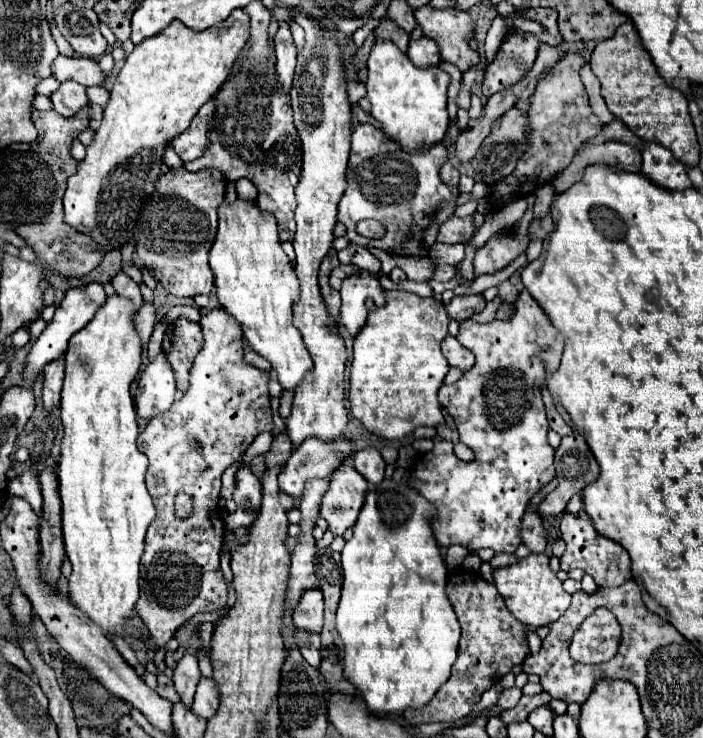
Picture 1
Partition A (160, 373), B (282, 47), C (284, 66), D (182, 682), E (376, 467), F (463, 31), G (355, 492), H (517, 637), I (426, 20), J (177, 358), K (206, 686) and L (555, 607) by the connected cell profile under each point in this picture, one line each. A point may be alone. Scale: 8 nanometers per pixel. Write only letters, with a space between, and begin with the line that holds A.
A
B C
D
E
F I
G
H
J
K
L

